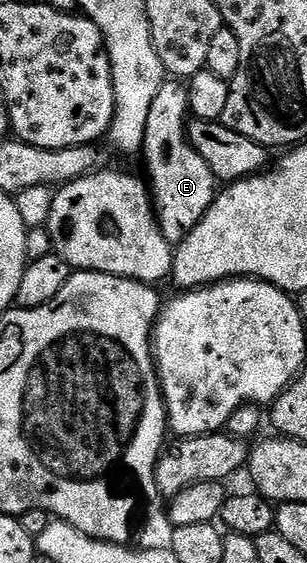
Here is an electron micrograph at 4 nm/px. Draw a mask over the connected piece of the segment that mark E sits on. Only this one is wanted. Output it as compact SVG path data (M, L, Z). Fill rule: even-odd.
M167 81L153 97L153 106L149 108L149 122L145 125L145 141L141 159L147 162L146 182L149 184L151 201L155 204L155 216L159 228L168 243L182 243L197 224L207 216L215 202L217 180L209 165L193 149L187 140L189 122L189 97L182 82Z

